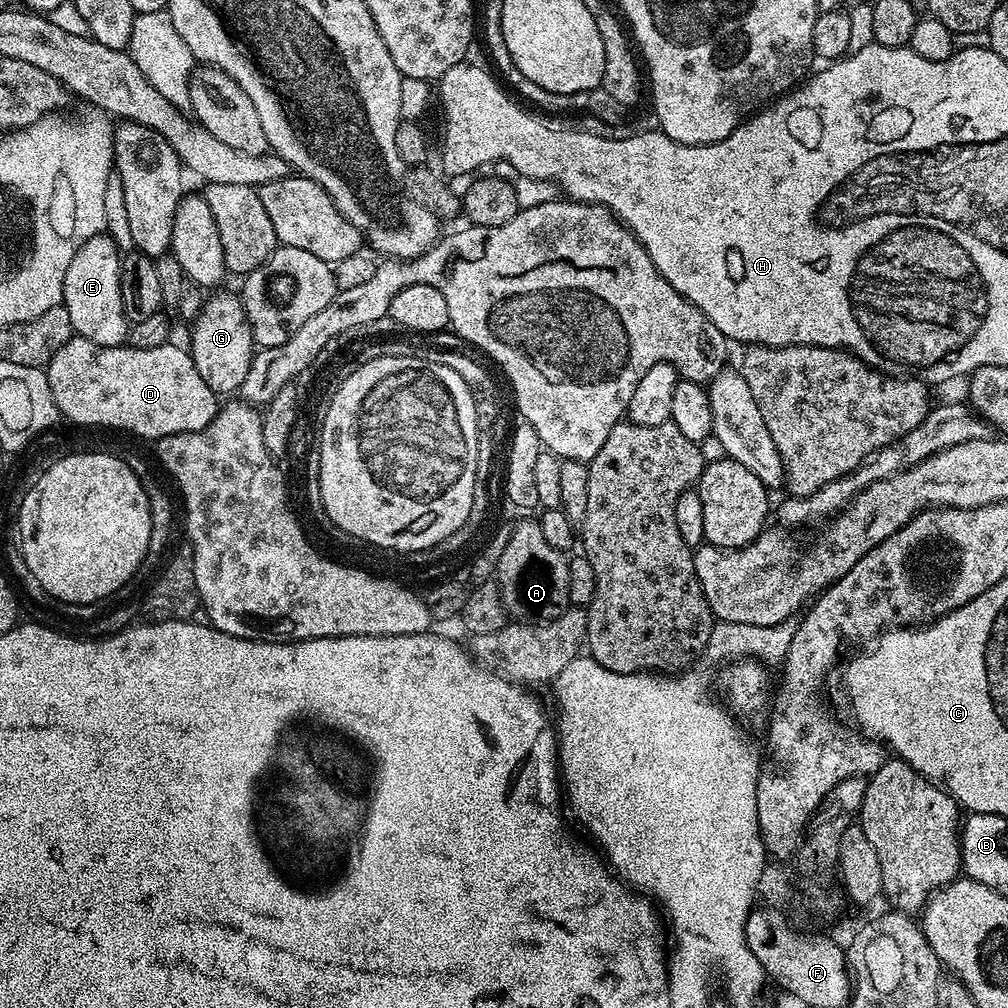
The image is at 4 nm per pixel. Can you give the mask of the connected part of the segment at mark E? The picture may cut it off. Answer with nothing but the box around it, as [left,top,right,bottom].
[63,233,130,348]

